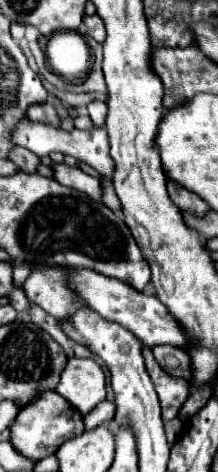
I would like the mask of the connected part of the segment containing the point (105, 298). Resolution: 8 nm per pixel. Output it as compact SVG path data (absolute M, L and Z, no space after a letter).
M71 270L69 284L87 300L87 304L101 314L105 320L117 322L131 330L145 346L157 346L157 344L171 344L177 348L189 348L191 338L185 334L185 330L179 326L179 322L169 314L169 310L159 302L155 294L137 292L133 286L127 286L121 280L97 274L93 270Z

